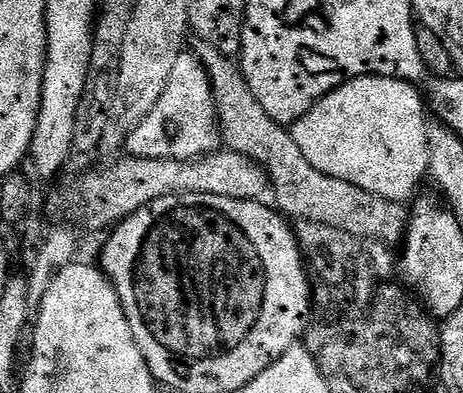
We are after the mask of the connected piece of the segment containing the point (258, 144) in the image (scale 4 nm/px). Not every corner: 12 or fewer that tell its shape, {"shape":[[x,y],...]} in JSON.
{"shape":[[205,42],[221,143],[262,165],[277,207],[398,246],[403,201],[316,170],[260,106],[241,67]]}

